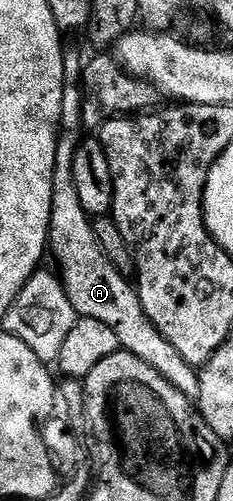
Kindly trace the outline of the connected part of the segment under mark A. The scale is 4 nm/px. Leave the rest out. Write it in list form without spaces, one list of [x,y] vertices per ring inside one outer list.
[[[65,51],[65,88],[63,89],[63,109],[61,125],[57,137],[57,156],[55,157],[55,173],[53,174],[53,196],[51,197],[51,225],[49,226],[48,254],[57,262],[56,274],[65,286],[71,305],[82,319],[103,321],[119,337],[122,348],[130,351],[139,361],[147,361],[151,369],[158,371],[179,393],[191,400],[199,396],[201,376],[198,368],[191,366],[159,329],[147,317],[143,305],[139,301],[134,284],[121,275],[119,269],[108,260],[93,228],[94,220],[85,212],[79,201],[79,192],[75,190],[75,153],[83,142],[83,92],[81,76],[83,74],[83,58],[77,51]]]

